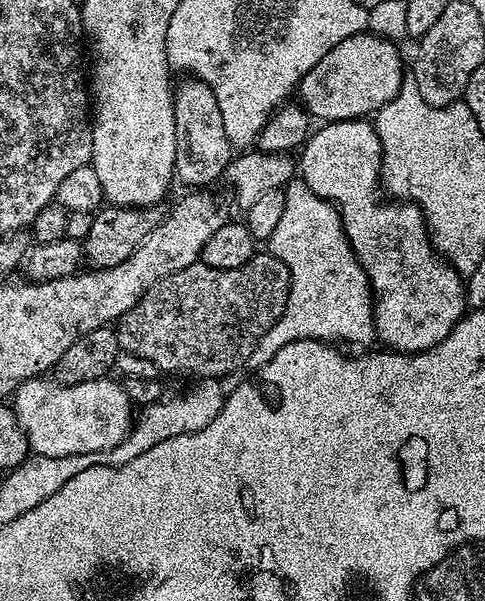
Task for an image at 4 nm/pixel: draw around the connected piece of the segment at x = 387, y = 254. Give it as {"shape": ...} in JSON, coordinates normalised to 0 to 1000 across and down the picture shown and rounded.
{"shape":[[[759,196],[709,198],[697,205],[672,203],[668,208],[656,210],[662,213],[656,218],[652,213],[619,246],[616,260],[621,258],[621,271],[616,265],[616,291],[629,296],[631,308],[645,316],[643,323],[652,329],[666,331],[672,338],[685,338],[689,344],[699,348],[705,376],[711,379],[711,391],[728,411],[728,419],[736,424],[736,433],[744,436],[744,444],[761,458],[761,468],[773,493],[769,542],[775,562],[779,566],[788,564],[794,569],[788,572],[800,582],[833,584],[839,591],[856,591],[864,584],[878,584],[897,574],[905,574],[938,547],[942,536],[959,529],[963,522],[963,478],[955,469],[955,459],[920,431],[909,429],[893,411],[893,404],[885,398],[885,378],[878,374],[872,354],[862,348],[860,339],[833,334],[796,334],[781,323],[781,306],[786,301],[786,236],[777,226],[777,211],[771,206],[761,206],[761,203]]]}

